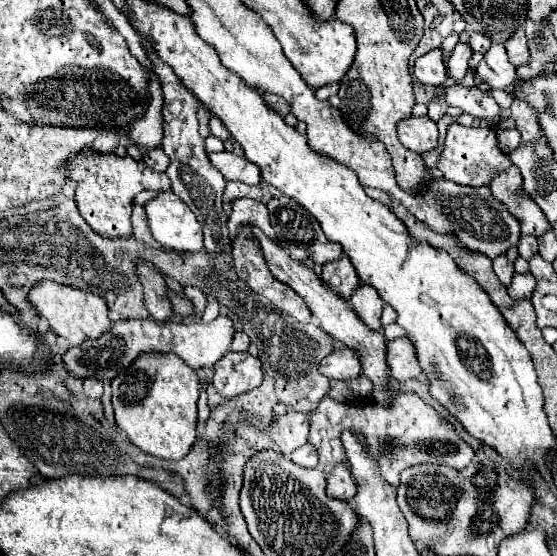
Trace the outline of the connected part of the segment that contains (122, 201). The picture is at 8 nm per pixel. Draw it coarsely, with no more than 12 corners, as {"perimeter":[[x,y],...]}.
{"perimeter":[[84,148],[62,164],[104,238],[130,238],[134,196],[170,190],[144,160]]}

